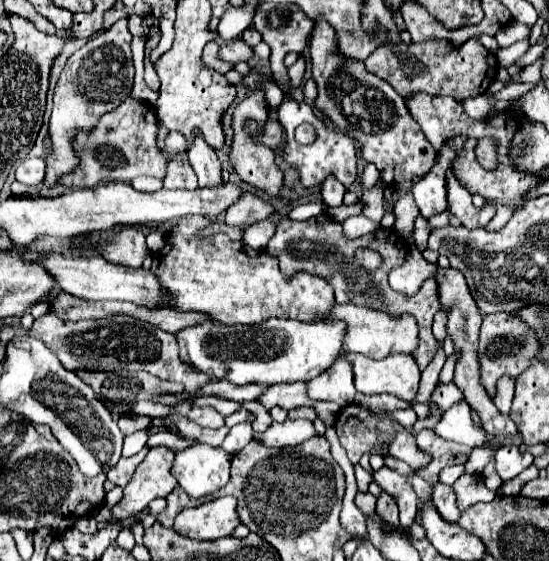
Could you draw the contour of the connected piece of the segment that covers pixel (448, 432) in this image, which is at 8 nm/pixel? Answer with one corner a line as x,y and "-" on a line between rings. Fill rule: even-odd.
465,401
455,403
449,407
439,423
433,427
435,435
467,445
467,447
485,447
485,449
495,449
495,443
491,443
481,427
477,427
471,419
471,407

